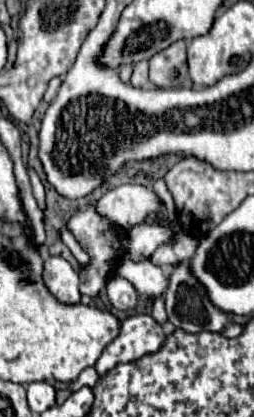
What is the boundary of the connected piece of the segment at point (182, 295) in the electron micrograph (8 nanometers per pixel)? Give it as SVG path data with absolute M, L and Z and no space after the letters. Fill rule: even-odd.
M179 264L173 268L171 280L169 280L169 290L165 294L165 308L167 308L167 316L169 322L173 322L177 328L197 334L197 332L217 332L221 334L223 328L227 326L227 316L223 312L219 312L207 298L205 288L195 280L195 276L191 274L187 264Z

